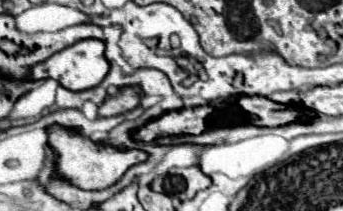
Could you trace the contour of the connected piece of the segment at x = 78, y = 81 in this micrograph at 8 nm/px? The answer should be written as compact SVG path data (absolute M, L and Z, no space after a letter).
M80 40L30 70L32 80L54 78L68 90L88 90L98 86L108 74L110 64L104 58L100 40Z

